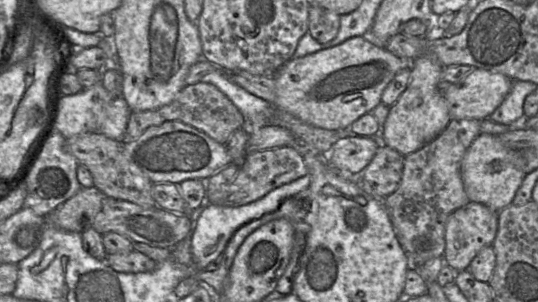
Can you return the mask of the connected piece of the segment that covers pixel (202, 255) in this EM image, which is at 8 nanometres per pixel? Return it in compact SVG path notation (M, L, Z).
M307 174L275 188L262 198L243 206L225 207L205 203L205 208L196 222L196 228L191 239L191 252L197 268L204 270L211 262L221 257L228 241L240 227L261 218L265 214L275 212L283 203L297 202L299 198L303 198L303 194L310 184L311 176Z

